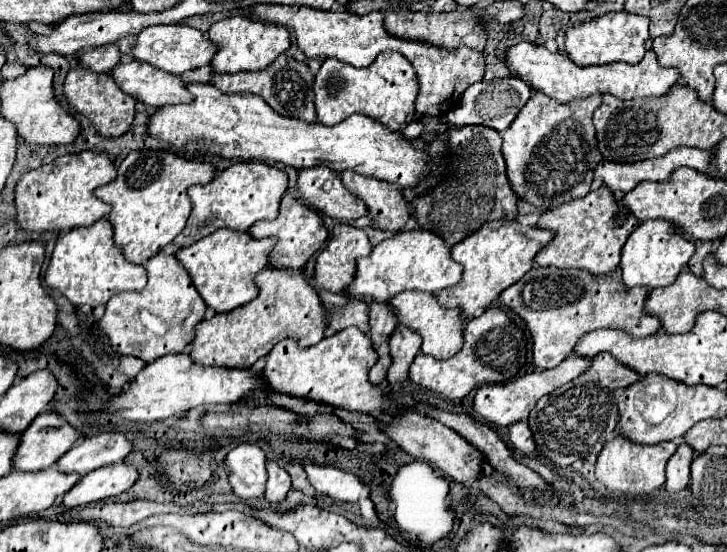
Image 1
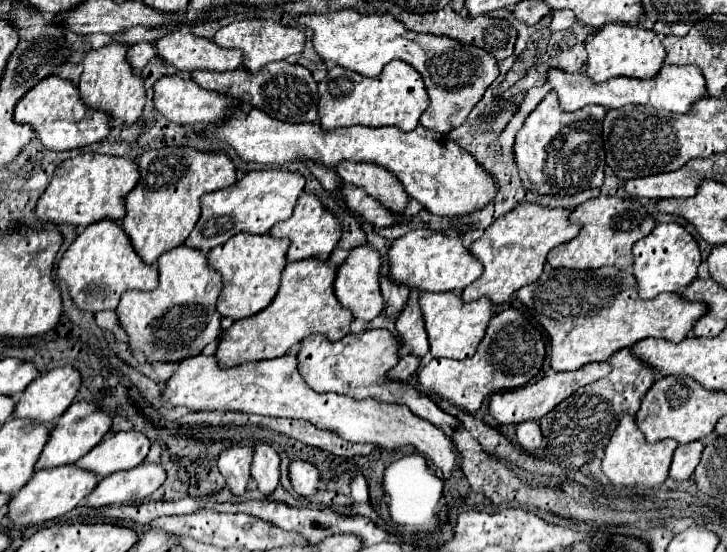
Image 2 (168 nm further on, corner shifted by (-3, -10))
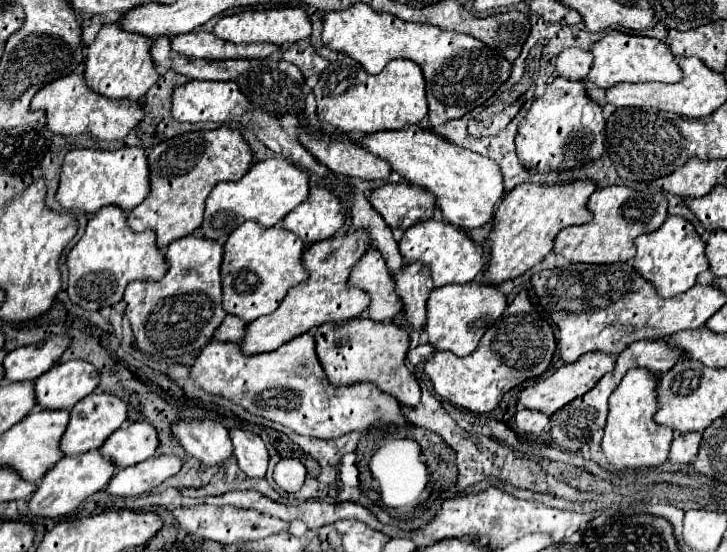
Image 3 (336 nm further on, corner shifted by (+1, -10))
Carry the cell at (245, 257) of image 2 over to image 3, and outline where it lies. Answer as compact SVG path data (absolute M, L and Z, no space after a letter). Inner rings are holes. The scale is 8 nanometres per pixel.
M248 220L232 232L224 244L222 260L222 308L244 322L252 322L278 308L284 294L308 278L300 264L304 242L282 226L262 228Z

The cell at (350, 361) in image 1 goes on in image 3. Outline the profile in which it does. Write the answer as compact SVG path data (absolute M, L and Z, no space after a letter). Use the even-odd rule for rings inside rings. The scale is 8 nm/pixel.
M354 318L344 324L322 324L314 332L316 356L326 374L326 380L340 386L354 386L372 382L380 392L394 396L404 406L420 404L420 386L406 366L406 352L410 346L408 332L392 322L374 322L368 318Z

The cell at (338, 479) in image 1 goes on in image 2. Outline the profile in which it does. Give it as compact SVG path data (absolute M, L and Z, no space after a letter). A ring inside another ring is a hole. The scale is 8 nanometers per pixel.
M304 460L290 462L288 476L290 476L294 492L300 496L312 496L318 490L320 474L310 462L304 462Z

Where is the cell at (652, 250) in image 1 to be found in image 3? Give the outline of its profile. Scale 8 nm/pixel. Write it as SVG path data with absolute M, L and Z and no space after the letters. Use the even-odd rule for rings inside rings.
M668 216L666 222L650 234L636 238L636 256L634 268L636 272L654 284L662 298L672 298L680 292L686 292L696 284L696 276L708 268L708 260L704 256L704 242L696 234L694 226L680 216Z

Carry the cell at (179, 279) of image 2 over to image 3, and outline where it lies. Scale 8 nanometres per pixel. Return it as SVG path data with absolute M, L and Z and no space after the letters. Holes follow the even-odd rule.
M198 232L178 238L166 250L168 272L158 282L132 282L124 292L126 312L130 320L136 346L156 360L174 360L184 354L202 350L222 324L226 312L222 310L220 264L222 246Z

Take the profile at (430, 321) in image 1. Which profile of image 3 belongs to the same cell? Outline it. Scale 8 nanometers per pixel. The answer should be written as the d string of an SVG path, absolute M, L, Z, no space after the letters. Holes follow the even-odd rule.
M468 282L468 284L446 284L434 288L426 302L428 344L434 350L448 350L456 356L468 356L476 350L482 334L500 318L504 308L506 308L506 296L500 294L496 286Z

